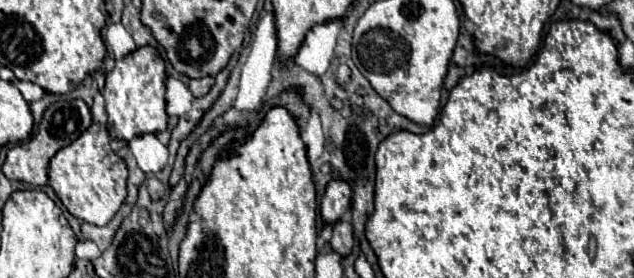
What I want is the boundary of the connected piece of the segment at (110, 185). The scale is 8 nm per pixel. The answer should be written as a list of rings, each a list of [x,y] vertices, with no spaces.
[[[93,123],[71,145],[53,155],[49,161],[49,185],[73,217],[99,227],[111,221],[127,195],[127,167],[111,151],[109,133],[103,125]]]

